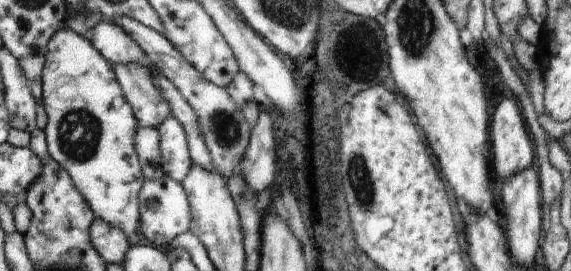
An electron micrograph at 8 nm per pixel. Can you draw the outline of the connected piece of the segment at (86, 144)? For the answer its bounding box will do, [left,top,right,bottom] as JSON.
[42,28,146,245]

